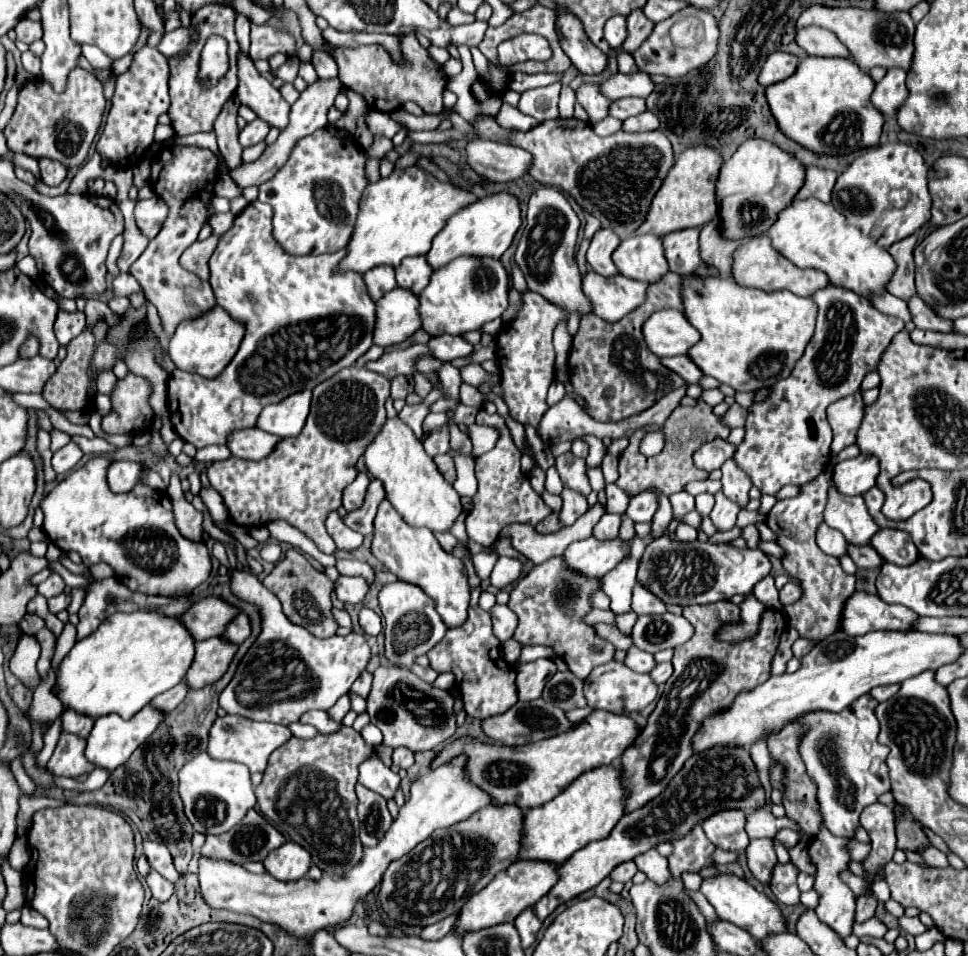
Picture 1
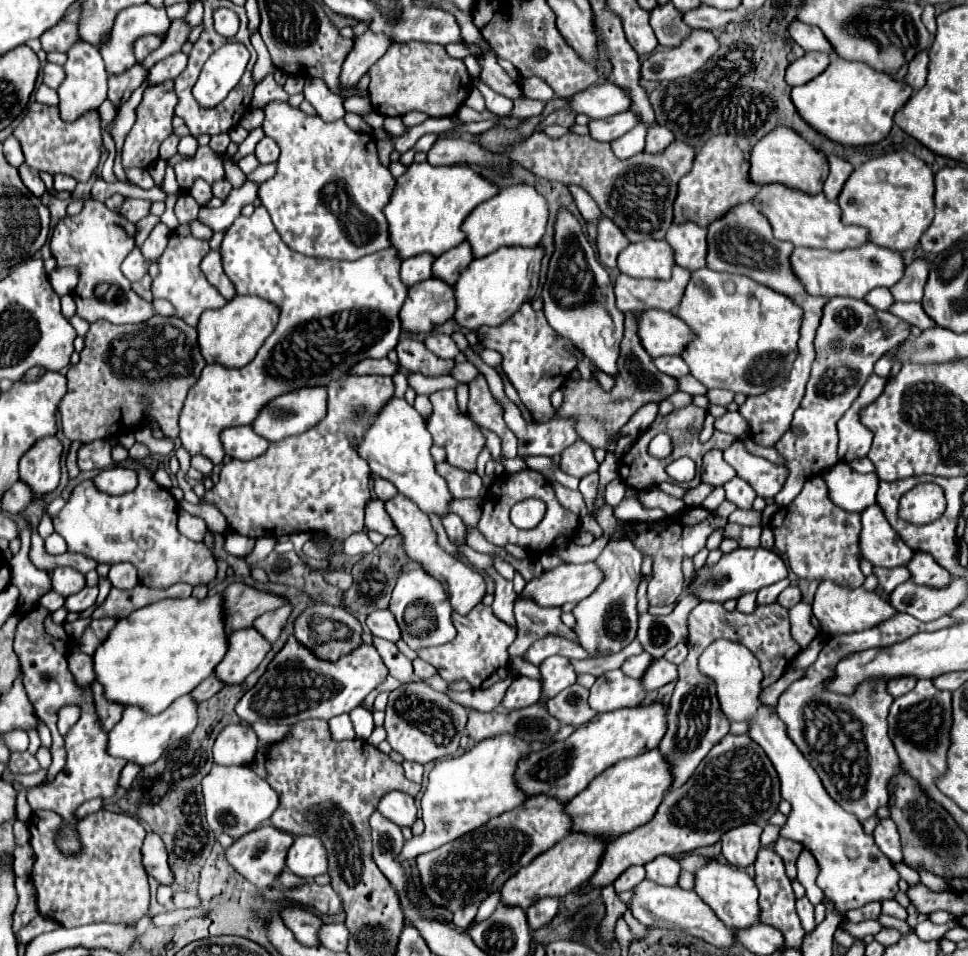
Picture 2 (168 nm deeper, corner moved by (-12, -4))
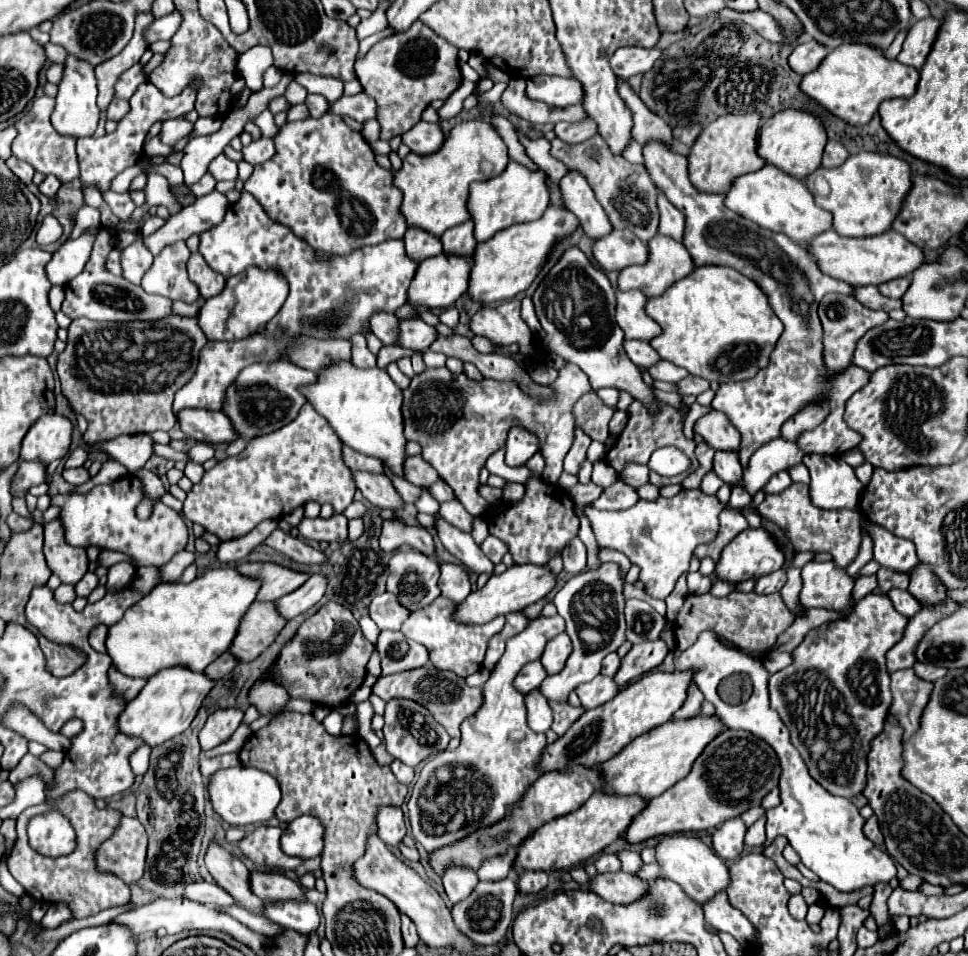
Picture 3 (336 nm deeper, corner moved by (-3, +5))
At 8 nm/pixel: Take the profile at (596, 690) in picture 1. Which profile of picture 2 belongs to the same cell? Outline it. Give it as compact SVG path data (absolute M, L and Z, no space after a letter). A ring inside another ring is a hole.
M620 669L600 675L590 689L588 705L596 713L608 713L622 707L636 707L644 699L644 687L640 679L626 677Z

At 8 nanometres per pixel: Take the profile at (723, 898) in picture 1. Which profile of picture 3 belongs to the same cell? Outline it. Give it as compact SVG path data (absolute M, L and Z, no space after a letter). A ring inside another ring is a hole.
M665 836L661 844L657 846L657 862L663 870L663 874L677 882L689 898L693 898L699 906L705 906L705 902L713 900L719 892L727 892L731 884L731 874L729 866L709 848L705 846L699 838L693 836Z

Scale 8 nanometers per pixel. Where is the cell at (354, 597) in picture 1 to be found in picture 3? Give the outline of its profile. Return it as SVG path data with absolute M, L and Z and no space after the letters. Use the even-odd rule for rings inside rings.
M281 530L271 532L269 538L267 538L263 544L271 546L271 548L275 548L275 550L279 550L279 552L283 552L283 554L289 556L291 560L295 560L295 562L299 562L299 564L305 564L305 566L313 566L313 564L321 566L321 564L327 562L327 556L325 556L323 552L313 550L311 546L307 546L307 544L301 542L299 538L295 538L295 536L291 536L291 534L285 534L285 532L281 532Z

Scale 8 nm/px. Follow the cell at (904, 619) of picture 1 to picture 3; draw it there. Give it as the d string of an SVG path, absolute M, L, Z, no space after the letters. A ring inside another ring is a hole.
M809 562L803 568L801 604L807 608L825 608L835 612L851 612L853 578L845 570L837 570L831 562Z

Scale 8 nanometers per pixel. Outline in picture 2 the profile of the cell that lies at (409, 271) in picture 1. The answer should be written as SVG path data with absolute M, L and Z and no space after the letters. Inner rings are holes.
M462 241L458 247L454 247L454 251L446 251L446 255L440 255L434 265L432 265L432 275L454 285L458 281L458 275L464 271L464 261L466 261L466 267L468 263L474 259L472 255L472 247L470 243Z

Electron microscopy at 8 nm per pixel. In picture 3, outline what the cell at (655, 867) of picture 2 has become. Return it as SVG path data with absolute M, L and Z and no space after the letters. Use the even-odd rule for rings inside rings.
M621 850L617 856L621 858L621 870L623 872L637 874L641 870L641 866L643 866L643 860L641 860L637 850Z

